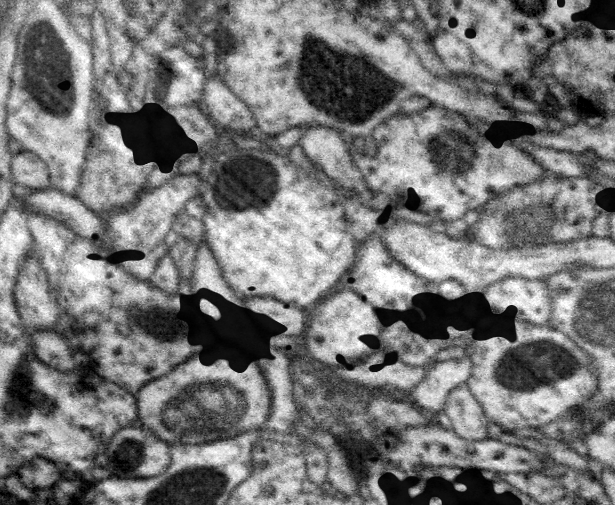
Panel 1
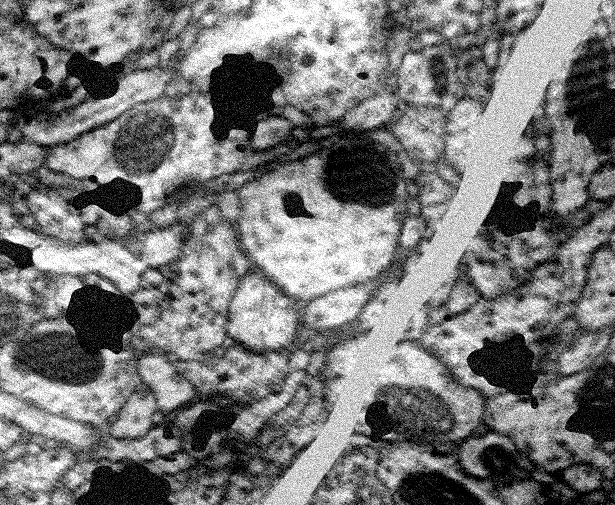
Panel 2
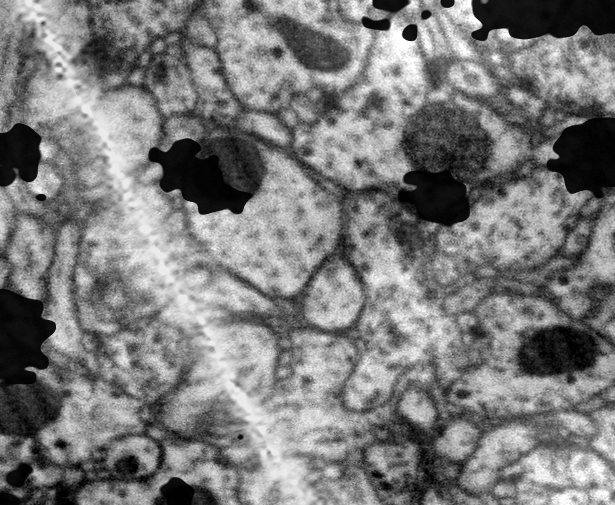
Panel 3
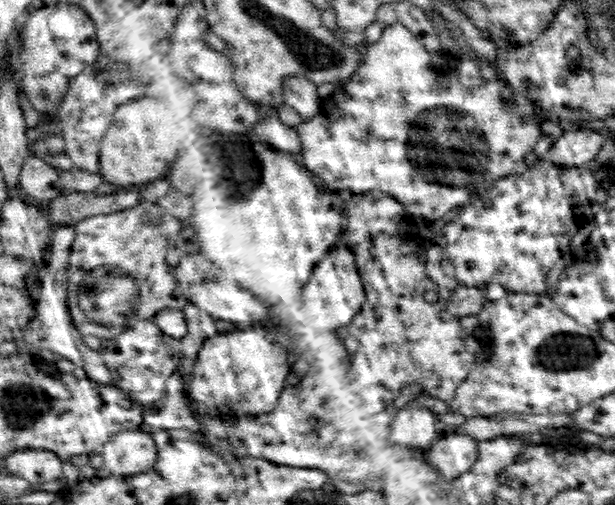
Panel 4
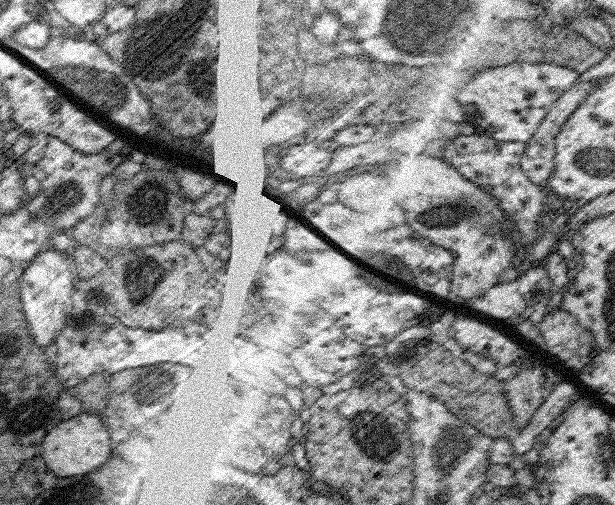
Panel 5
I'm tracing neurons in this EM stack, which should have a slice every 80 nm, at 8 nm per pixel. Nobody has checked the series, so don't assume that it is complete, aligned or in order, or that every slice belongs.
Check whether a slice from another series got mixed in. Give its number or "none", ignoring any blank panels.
5

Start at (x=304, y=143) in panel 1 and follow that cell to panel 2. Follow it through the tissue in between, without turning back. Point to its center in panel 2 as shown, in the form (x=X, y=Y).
(x=268, y=131)

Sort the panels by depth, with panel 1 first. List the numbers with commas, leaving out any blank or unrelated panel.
1, 2, 3, 4

